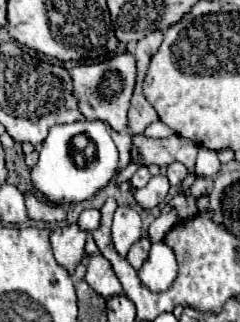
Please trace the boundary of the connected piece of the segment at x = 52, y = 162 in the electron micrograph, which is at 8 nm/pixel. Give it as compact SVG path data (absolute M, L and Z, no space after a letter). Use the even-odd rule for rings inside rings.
M98 119L76 121L70 125L56 125L50 129L46 141L42 143L38 165L32 169L32 183L52 203L78 203L94 197L96 191L112 179L116 169L118 169L118 149L110 137L110 127L106 123L100 123ZM78 133L84 133L94 143L96 153L92 161L88 161L84 153L80 153L74 147L72 137Z

